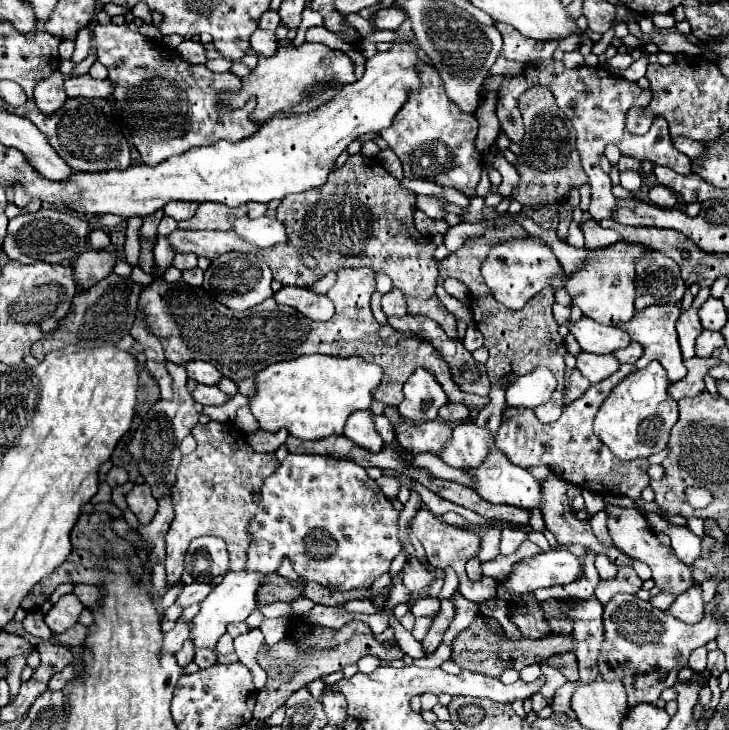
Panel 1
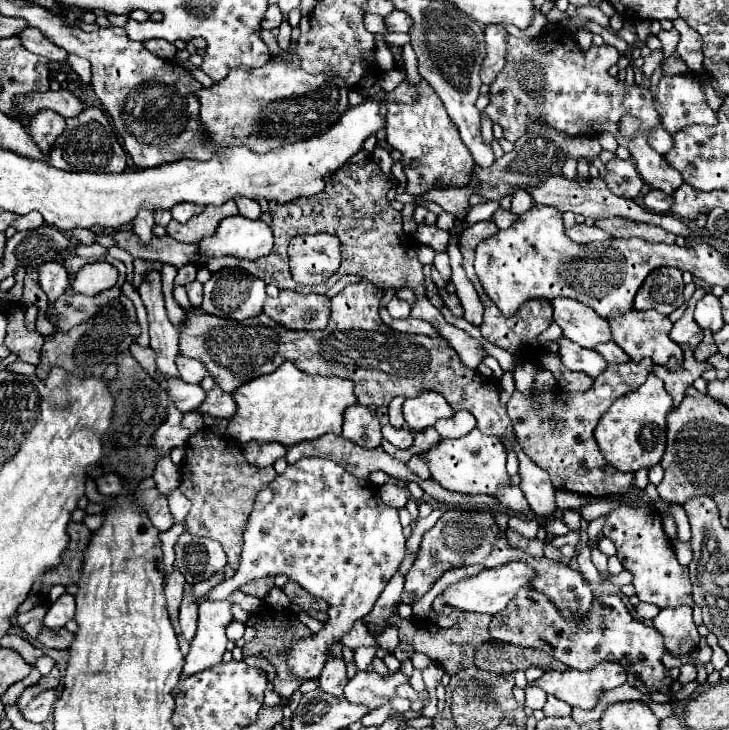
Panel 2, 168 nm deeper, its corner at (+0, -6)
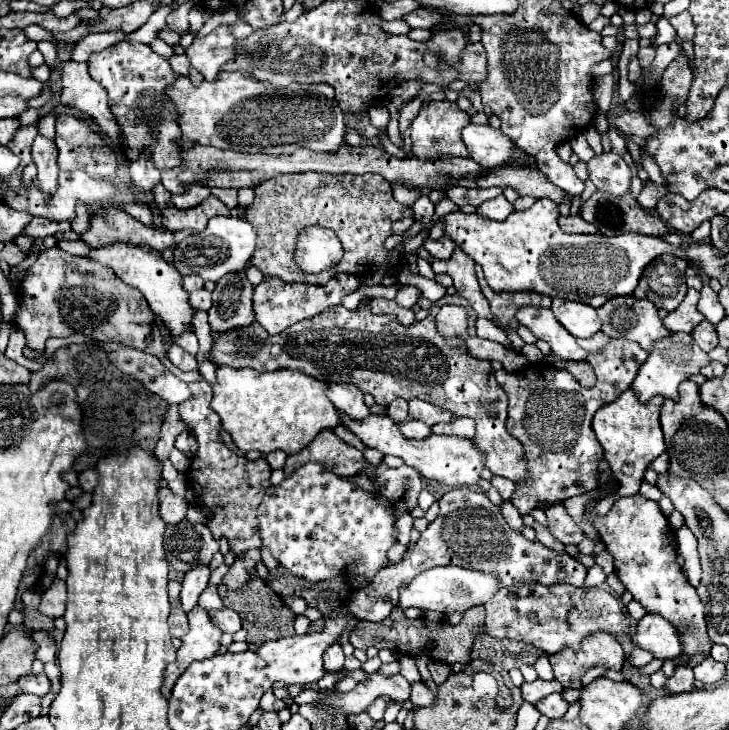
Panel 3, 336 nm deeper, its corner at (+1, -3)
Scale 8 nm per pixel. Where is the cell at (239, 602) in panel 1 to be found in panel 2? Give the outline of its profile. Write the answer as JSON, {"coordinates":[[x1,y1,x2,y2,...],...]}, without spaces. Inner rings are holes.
{"coordinates":[[201,601,199,603,199,625,191,641,191,651,185,657,181,679,199,673,207,667,221,663,225,653,227,637,225,627,233,621,231,603,227,601]]}

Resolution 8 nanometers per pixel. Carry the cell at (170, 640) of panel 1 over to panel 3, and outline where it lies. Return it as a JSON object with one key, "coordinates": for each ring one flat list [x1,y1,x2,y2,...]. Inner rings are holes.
{"coordinates":[[198,566,194,570,190,570,184,576,182,582,182,592,180,592,180,602,184,612,192,612,194,606,198,604,198,596,206,590,208,586,208,578,210,578,210,568,208,566]]}

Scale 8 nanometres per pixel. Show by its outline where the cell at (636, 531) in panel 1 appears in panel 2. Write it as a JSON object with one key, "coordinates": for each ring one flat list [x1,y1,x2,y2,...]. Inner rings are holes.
{"coordinates":[[619,505,613,509,607,517,607,523,603,527,603,535,609,537,615,547,617,547,617,557,623,565,633,575,633,587,639,597,639,601,653,603,659,609,663,607,677,607,677,605,689,605,693,607,691,599,691,581,689,581,689,571,687,567,679,565,675,551,673,551,673,541,665,535,661,517,655,515,659,513,651,505,645,507,633,507,633,505]]}

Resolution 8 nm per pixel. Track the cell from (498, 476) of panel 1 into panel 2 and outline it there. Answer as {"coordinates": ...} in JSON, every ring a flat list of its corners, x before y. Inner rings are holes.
{"coordinates":[[473,429,459,439,441,439,429,451,421,453,429,465,431,479,447,491,457,491,463,495,493,495,497,493,497,485,509,485,505,455,505,447,499,443,499,439,483,435,479,429]]}

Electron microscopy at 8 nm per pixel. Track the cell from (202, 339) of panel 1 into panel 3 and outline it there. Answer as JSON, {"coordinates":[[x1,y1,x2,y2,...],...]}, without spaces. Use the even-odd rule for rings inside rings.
{"coordinates":[[446,294,434,302,432,314,424,322,416,322,416,326,420,324,420,332,416,326,400,326,390,316,372,314,370,302,366,300,358,310,348,310,342,304,332,306,314,318,292,324,276,336,268,334,258,322,244,328,232,328,212,338,212,348,206,356,216,368,254,368,260,372,294,368,328,384,354,384,364,394,372,394,380,406,388,406,394,398,420,398,434,402,444,410,452,410,456,416,472,416,476,420,476,444,486,452,486,468,516,484,528,482,526,452,520,440,512,438,506,430,508,400,494,380,490,362,468,356,462,338,444,338,436,330,434,312,446,304,466,308,468,330,474,332,476,312,460,294]]}

